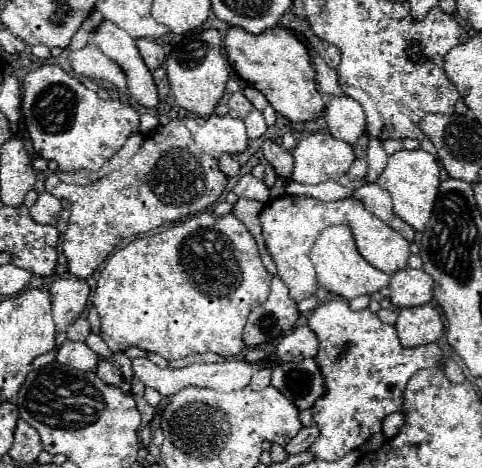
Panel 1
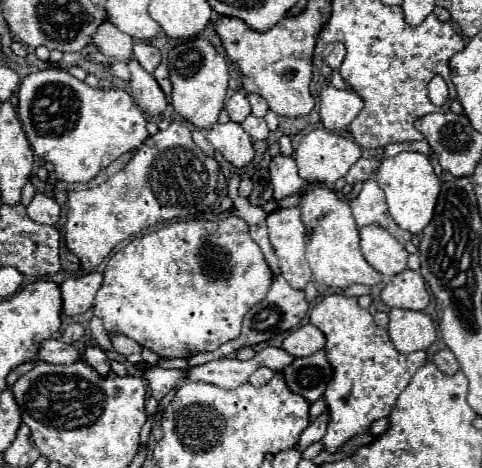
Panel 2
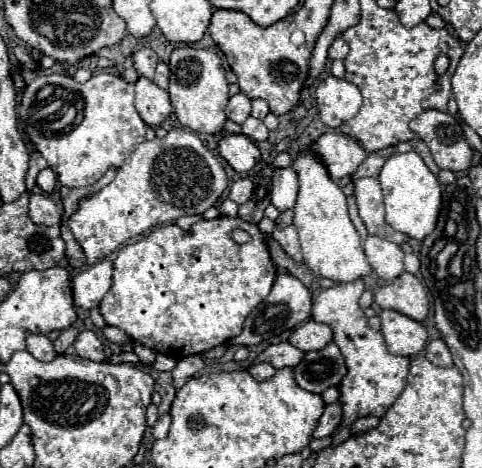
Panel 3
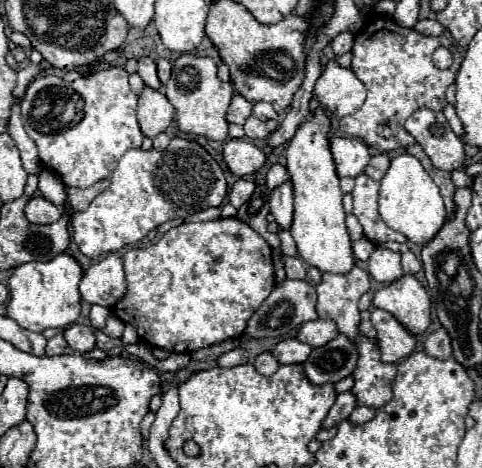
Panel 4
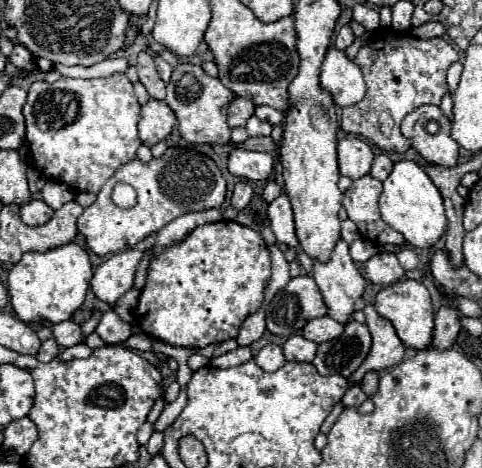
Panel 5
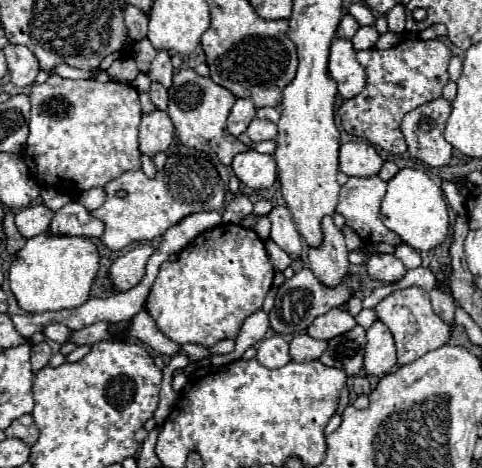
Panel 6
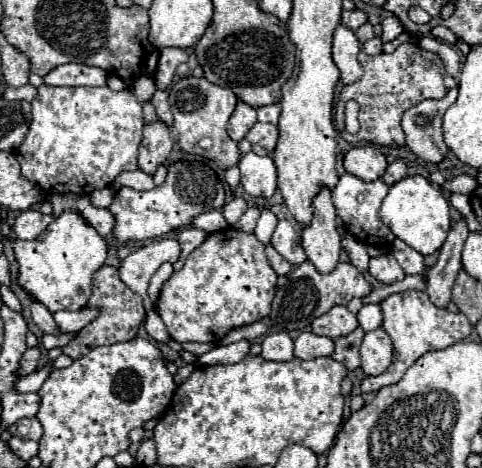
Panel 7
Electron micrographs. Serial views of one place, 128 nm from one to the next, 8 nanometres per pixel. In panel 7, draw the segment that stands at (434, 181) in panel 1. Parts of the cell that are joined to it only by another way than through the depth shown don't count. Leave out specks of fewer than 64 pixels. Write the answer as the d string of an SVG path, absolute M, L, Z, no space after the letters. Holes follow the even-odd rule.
M416 174L390 186L390 192L380 206L380 220L396 234L396 238L426 256L444 244L450 230L450 208L442 192L436 190L424 176Z

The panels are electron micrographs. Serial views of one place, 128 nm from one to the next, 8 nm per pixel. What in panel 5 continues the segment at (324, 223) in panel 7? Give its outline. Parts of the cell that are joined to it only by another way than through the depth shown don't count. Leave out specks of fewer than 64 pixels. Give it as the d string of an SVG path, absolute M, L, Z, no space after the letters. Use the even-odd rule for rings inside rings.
M344 240L334 248L330 262L314 262L312 278L322 292L328 316L340 324L348 324L354 314L354 302L366 288L366 280L350 258L348 244Z

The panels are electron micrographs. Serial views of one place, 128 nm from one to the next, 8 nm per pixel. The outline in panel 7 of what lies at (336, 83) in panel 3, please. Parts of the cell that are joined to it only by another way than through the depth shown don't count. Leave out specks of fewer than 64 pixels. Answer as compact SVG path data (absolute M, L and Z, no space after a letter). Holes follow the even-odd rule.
M342 24L334 32L334 44L332 44L332 58L334 64L340 70L340 80L342 84L354 84L362 78L362 66L358 62L358 52L360 52L360 42L356 34L350 28L344 28Z

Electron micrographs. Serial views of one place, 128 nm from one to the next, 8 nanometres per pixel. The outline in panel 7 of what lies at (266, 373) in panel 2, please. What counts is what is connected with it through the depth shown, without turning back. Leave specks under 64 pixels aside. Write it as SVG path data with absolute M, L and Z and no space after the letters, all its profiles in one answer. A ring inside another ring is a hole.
M286 332L270 334L262 342L262 354L264 360L270 362L288 362L294 358L294 342Z

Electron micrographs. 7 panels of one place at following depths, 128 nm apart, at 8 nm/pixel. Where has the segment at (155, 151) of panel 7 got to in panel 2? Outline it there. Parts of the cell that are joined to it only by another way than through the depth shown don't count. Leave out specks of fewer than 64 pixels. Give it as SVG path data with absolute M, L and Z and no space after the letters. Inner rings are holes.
M130 58L128 62L128 70L130 70L130 88L132 88L132 98L136 100L136 104L140 106L142 112L146 112L148 116L158 116L164 112L166 108L166 96L160 90L158 82L154 80L152 74L148 74L138 60Z

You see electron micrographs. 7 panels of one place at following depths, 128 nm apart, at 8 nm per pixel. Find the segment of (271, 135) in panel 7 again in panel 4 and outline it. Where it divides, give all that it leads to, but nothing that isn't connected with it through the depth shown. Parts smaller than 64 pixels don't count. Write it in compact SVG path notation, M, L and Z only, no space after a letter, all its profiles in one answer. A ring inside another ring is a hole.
M250 116L250 118L246 120L246 124L244 124L244 132L246 132L246 136L248 136L250 140L256 140L256 138L268 138L268 136L270 136L266 124L264 124L262 120L254 118L254 116Z

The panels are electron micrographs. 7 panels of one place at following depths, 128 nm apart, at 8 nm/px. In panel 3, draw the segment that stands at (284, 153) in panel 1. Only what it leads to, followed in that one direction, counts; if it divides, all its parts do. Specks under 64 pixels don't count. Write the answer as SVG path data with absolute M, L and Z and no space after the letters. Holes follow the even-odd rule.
M276 168L272 176L272 204L282 212L294 208L298 196L298 176L292 168Z

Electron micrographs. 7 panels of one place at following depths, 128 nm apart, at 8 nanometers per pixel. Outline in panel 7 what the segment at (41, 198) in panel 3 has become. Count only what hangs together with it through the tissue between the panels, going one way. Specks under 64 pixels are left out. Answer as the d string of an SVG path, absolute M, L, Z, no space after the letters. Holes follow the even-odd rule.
M30 208L22 212L14 223L13 231L20 240L34 240L40 236L40 232L54 220L52 214L42 214L36 208Z

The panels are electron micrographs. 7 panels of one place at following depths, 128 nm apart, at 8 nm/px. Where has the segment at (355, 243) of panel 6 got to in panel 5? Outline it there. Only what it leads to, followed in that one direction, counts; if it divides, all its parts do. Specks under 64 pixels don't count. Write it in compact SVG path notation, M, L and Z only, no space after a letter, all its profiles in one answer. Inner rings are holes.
M342 220L342 240L352 244L356 238L360 238L356 224L352 220Z

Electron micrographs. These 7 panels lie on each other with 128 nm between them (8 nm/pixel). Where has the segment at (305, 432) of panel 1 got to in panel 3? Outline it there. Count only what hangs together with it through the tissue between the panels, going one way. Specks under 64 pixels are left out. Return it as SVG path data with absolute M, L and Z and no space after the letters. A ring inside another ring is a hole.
M336 402L336 404L328 404L328 406L324 408L324 414L322 414L320 420L318 420L316 430L312 432L312 438L324 438L324 436L330 436L330 434L338 428L340 420L342 420L340 404L338 404L338 402Z

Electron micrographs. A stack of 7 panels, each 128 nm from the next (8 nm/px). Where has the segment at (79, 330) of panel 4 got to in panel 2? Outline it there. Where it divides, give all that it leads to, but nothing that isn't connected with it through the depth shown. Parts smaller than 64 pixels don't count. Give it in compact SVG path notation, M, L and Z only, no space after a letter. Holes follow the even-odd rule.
M88 346L84 350L84 360L86 364L90 364L100 376L108 376L110 374L110 366L108 366L108 356L102 348L98 346Z

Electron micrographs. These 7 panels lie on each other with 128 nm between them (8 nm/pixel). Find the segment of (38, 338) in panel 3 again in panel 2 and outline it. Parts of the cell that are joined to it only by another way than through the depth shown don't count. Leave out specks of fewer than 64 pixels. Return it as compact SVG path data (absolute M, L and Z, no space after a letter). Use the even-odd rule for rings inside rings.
M46 340L38 352L38 360L42 362L50 362L50 364L74 364L80 362L80 350L72 344L66 344L62 340Z

